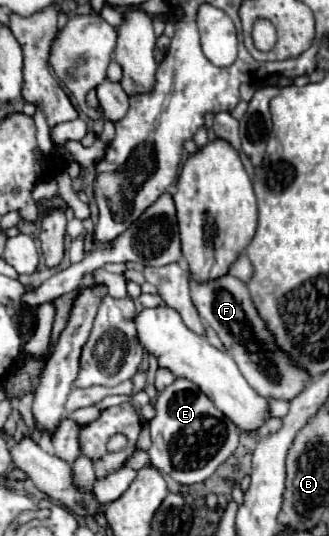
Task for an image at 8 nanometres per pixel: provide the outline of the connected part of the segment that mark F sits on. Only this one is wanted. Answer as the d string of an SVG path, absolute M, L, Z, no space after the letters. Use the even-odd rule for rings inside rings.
M223 275L211 281L195 281L189 277L191 299L201 319L219 335L229 355L239 365L247 383L263 397L291 401L303 391L303 385L309 381L307 371L295 367L291 359L275 345L271 333L265 329L265 323L257 315L257 309L249 297L249 291L243 281L233 275Z

